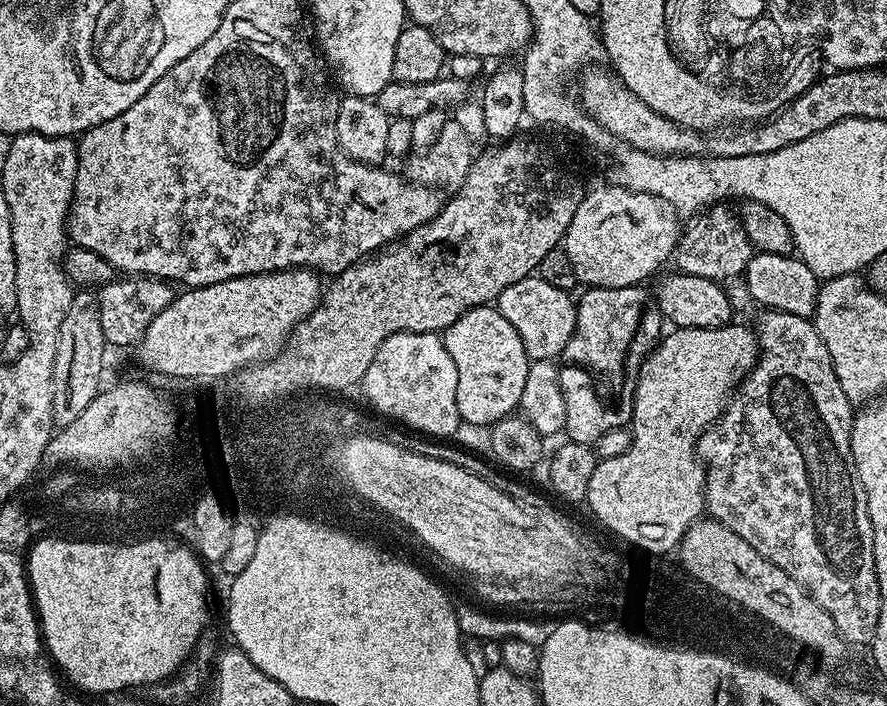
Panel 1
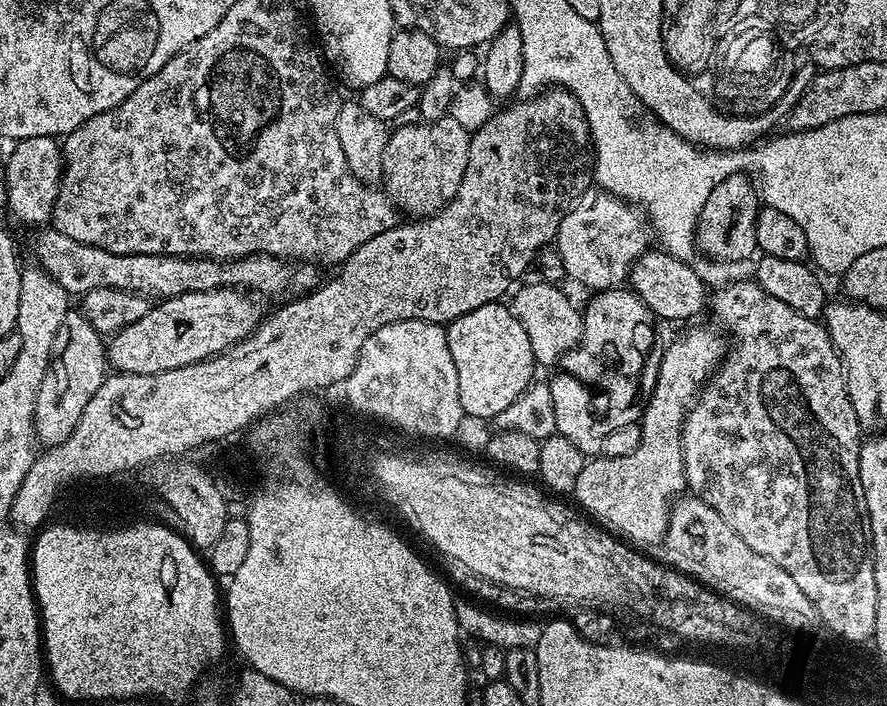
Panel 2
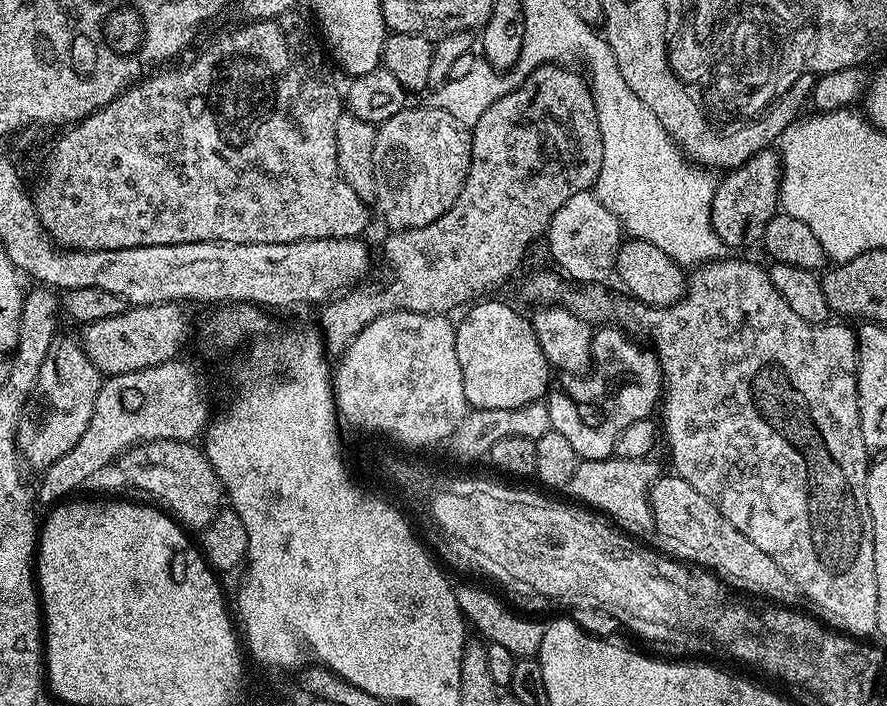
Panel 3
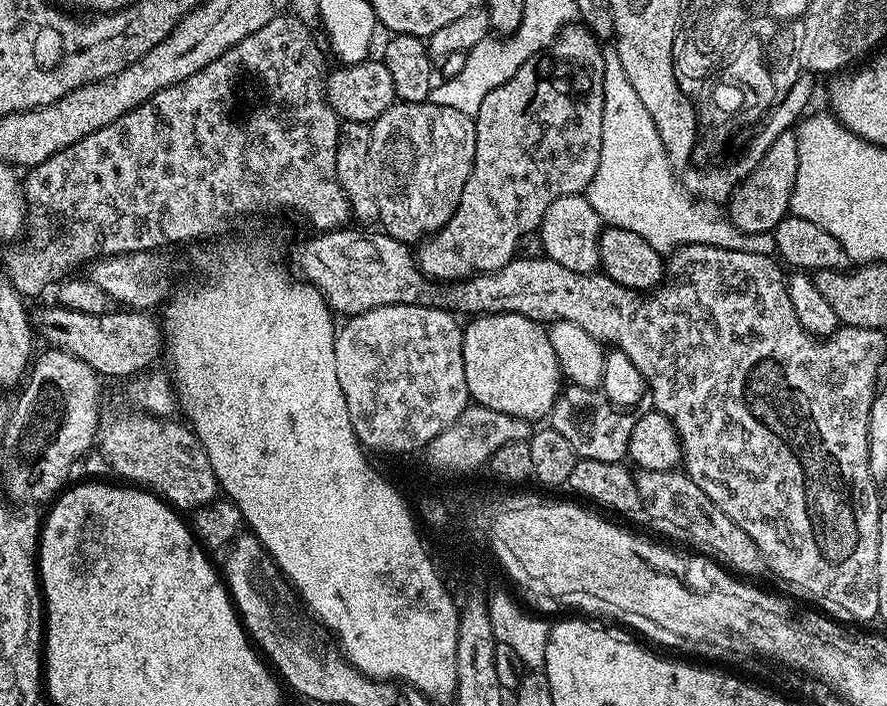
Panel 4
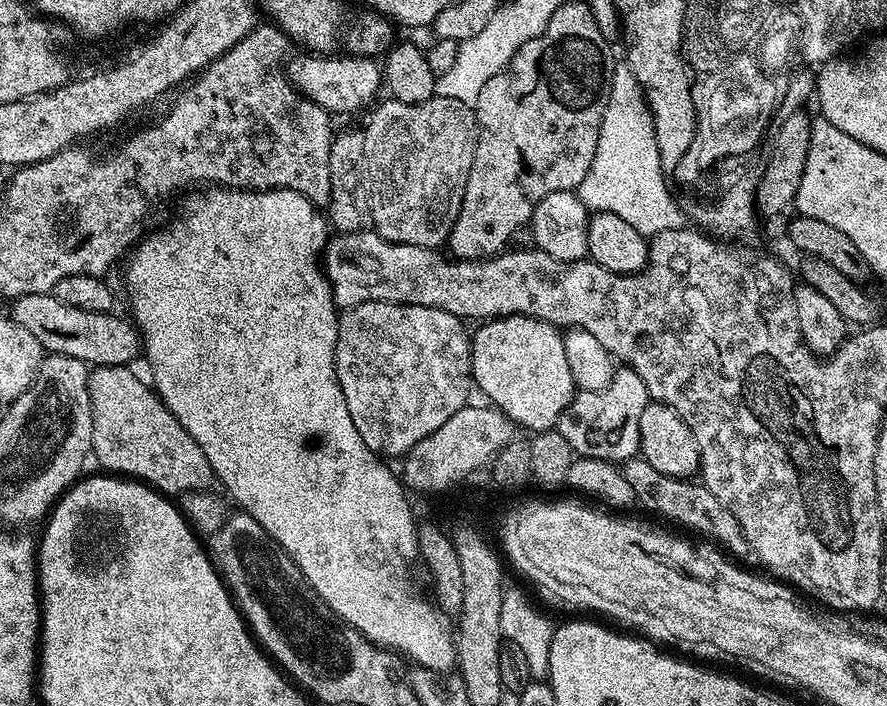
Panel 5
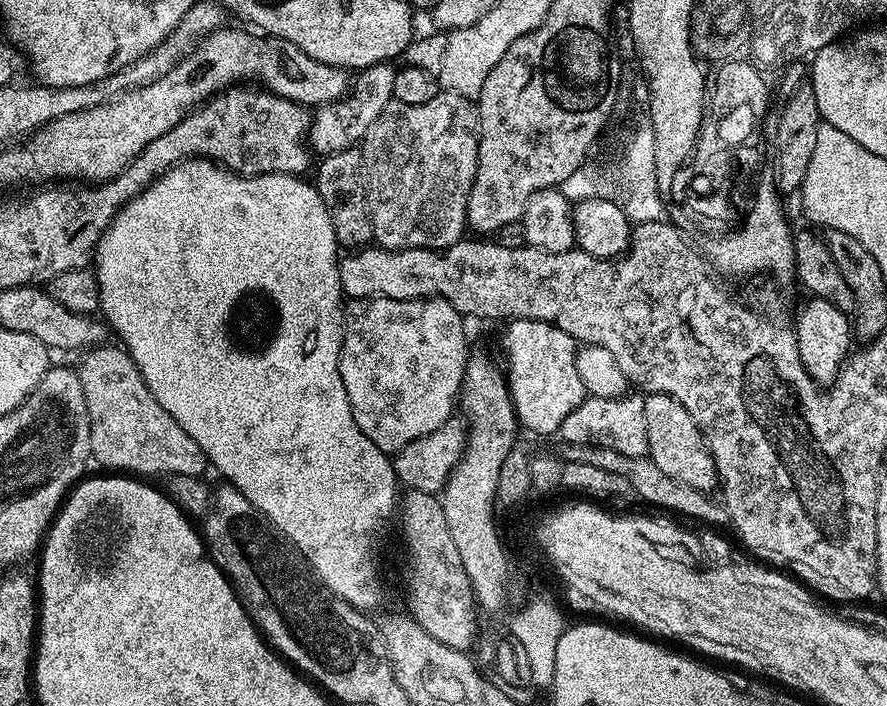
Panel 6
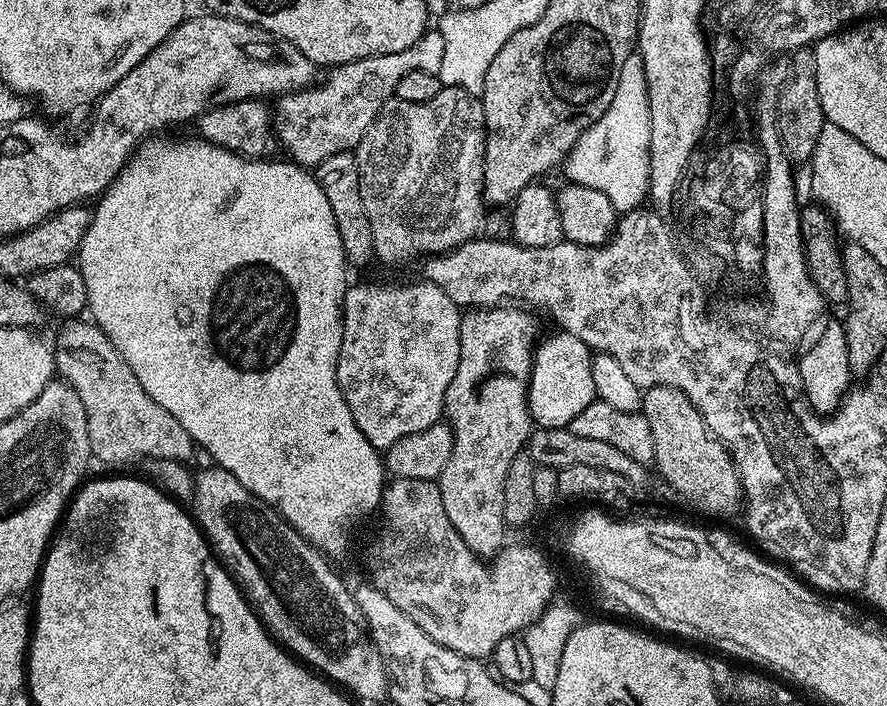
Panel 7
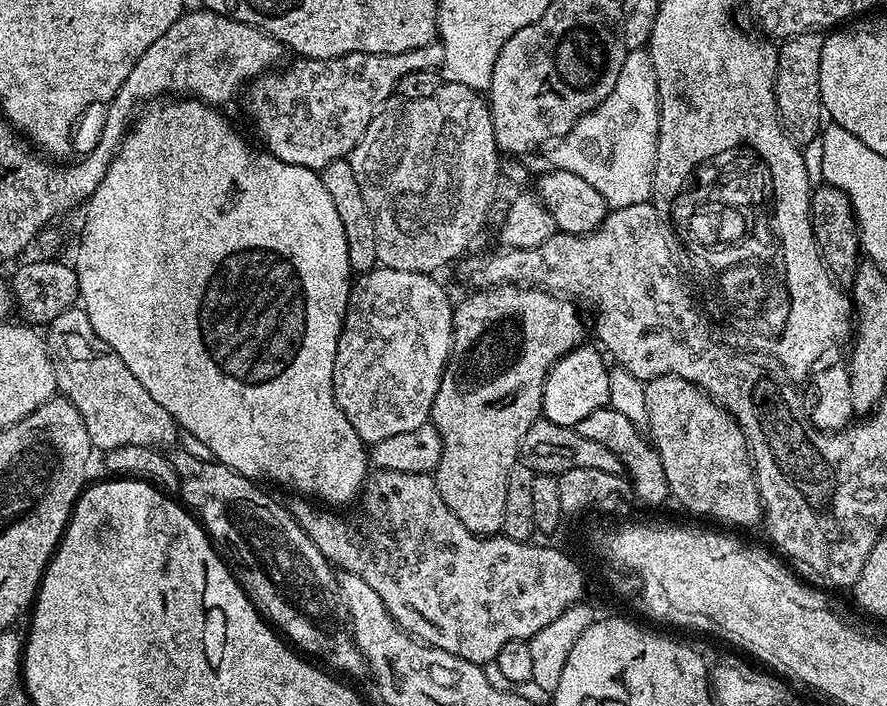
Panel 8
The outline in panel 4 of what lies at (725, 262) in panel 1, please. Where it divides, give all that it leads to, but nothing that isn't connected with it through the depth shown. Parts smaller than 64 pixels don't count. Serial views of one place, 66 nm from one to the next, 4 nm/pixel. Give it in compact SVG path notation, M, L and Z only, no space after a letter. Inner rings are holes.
M795 131L780 132L771 137L770 150L764 152L758 166L750 175L741 180L738 187L726 201L727 219L731 227L740 232L749 232L756 236L759 232L775 233L778 222L789 215L792 206L792 191L796 185L798 162L796 161L796 134Z

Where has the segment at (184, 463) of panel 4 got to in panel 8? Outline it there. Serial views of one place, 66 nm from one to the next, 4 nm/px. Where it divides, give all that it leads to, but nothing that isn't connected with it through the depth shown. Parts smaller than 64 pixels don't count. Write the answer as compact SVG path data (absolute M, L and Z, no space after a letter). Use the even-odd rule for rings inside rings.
M77 306L58 314L58 318L47 325L46 343L52 366L56 369L59 395L82 414L93 449L107 450L118 446L155 448L177 439L176 419L150 398L146 386L130 374L126 362L122 362L122 358L118 358L118 354L114 354L114 350L94 334L94 326L90 326L90 318L83 307Z

